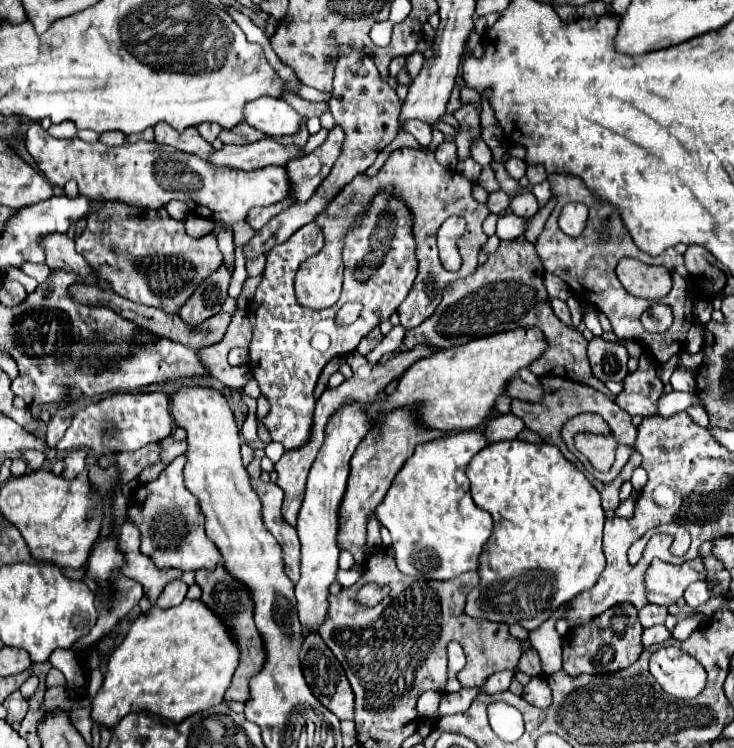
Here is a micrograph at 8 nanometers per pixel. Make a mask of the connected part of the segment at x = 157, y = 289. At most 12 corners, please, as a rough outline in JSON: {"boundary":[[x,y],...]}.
{"boundary":[[104,205],[76,251],[114,293],[180,313],[222,265],[166,209]]}

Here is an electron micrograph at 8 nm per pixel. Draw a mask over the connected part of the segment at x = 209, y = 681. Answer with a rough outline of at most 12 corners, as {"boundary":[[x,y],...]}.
{"boundary":[[202,601],[142,613],[90,717],[222,703],[240,651]]}

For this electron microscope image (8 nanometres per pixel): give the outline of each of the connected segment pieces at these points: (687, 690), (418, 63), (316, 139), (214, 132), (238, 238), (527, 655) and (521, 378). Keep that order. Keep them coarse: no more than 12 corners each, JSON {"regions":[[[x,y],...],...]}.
{"regions":[[[678,647],[650,655],[650,673],[674,697],[694,699],[704,667]],[[414,52],[406,58],[405,68],[412,79],[424,65],[424,57]],[[321,128],[310,135],[302,156],[310,154],[325,141],[329,131]],[[202,123],[200,135],[212,143],[220,135],[220,125]],[[244,221],[232,227],[234,247],[248,243],[256,231]],[[524,651],[516,669],[538,677],[542,661],[538,651]],[[520,369],[508,385],[508,397],[540,401],[538,377]]]}

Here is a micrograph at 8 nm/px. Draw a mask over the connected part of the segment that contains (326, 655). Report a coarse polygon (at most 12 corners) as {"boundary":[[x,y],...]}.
{"boundary":[[318,633],[300,649],[314,697],[340,721],[354,717],[354,695]]}

